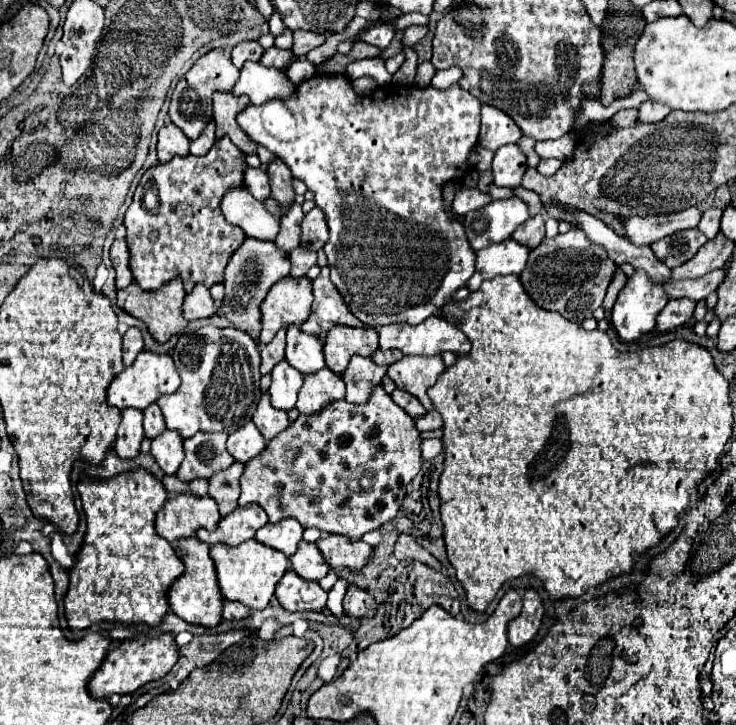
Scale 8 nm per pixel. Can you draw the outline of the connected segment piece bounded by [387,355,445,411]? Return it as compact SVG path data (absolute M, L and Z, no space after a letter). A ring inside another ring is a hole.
M405 355L395 365L389 365L387 375L395 381L395 385L411 395L415 395L427 411L433 409L431 399L427 397L427 389L435 385L437 377L445 371L445 363L441 355L433 357L409 357Z

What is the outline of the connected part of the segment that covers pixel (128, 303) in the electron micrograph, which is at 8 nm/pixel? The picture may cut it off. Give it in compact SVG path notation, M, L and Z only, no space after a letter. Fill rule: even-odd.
M175 279L169 285L161 287L157 293L145 293L145 291L141 291L135 281L129 285L129 289L117 291L117 307L123 309L123 311L127 311L129 315L141 319L147 325L149 333L153 335L153 339L157 343L169 341L173 335L179 335L187 327L189 321L185 321L185 317L181 313L183 299L185 299L185 291L183 291L183 285L181 285L179 279Z

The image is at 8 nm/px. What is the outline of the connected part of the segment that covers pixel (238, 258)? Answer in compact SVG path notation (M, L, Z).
M245 239L245 243L237 249L237 253L231 257L227 271L225 271L225 301L221 303L221 309L225 317L231 321L233 327L247 331L253 339L257 339L261 331L261 311L259 305L269 293L269 289L289 275L289 257L275 247L275 243L257 241L257 239Z

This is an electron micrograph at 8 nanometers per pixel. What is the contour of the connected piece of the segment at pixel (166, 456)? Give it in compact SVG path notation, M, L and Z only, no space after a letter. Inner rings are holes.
M167 429L159 437L153 439L151 453L157 459L157 465L163 469L163 473L177 475L177 469L179 469L183 457L185 457L183 439L179 437L177 431Z

